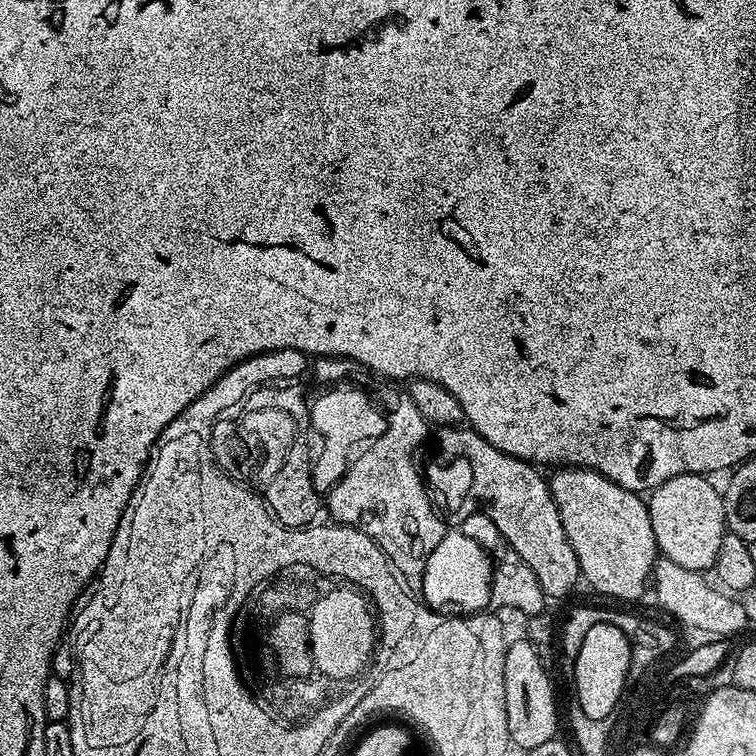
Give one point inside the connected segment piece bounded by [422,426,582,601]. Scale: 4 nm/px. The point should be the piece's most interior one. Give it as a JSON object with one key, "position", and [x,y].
{"position":[511,492]}

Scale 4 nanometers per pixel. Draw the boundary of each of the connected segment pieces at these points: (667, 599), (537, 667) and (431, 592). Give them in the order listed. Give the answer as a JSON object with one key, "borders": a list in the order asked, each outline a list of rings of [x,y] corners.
{"borders":[[[[659,557],[653,568],[652,591],[656,594],[656,600],[664,611],[676,618],[688,628],[706,632],[705,635],[716,638],[728,638],[742,629],[747,629],[744,604],[729,593],[710,586],[702,581],[701,573],[685,570],[676,562]]],[[[519,638],[504,650],[504,681],[506,682],[506,720],[509,738],[521,750],[542,746],[542,742],[557,739],[556,692],[548,677],[545,661],[538,658],[538,650],[527,638]]],[[[447,531],[434,548],[423,572],[423,601],[433,611],[457,610],[466,614],[483,611],[491,598],[492,559],[473,535]]]]}

